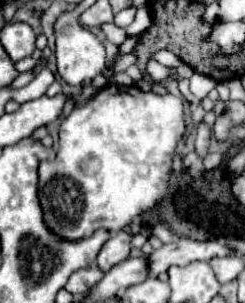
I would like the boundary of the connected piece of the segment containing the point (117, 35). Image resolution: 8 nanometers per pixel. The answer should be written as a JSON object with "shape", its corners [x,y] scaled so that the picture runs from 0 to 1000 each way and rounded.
{"shape":[[[437,73],[437,79],[412,79],[412,99],[429,106],[437,132],[453,132],[469,152],[486,152],[486,139],[502,139],[502,119],[510,119],[510,99],[486,92],[478,79],[461,73]]]}

